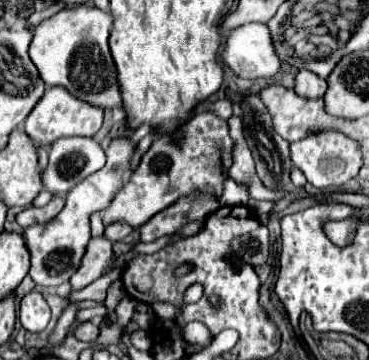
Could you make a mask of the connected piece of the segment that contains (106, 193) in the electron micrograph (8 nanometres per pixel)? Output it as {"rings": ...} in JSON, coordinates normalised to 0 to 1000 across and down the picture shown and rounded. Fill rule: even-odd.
{"rings":[[[304,386],[298,403],[287,408],[287,458],[260,475],[255,486],[233,492],[222,508],[211,508],[179,553],[179,575],[163,586],[157,603],[146,603],[141,614],[119,619],[119,625],[87,625],[76,636],[65,636],[65,658],[81,692],[81,769],[98,792],[114,797],[152,797],[168,792],[173,781],[184,781],[201,758],[206,758],[206,719],[217,731],[233,681],[244,669],[244,592],[255,586],[276,586],[298,569],[298,558],[309,553],[314,531],[331,519],[331,486],[341,486],[341,464],[352,464],[352,431],[363,425],[363,403],[336,386]],[[152,708],[152,714],[136,714]]]}

